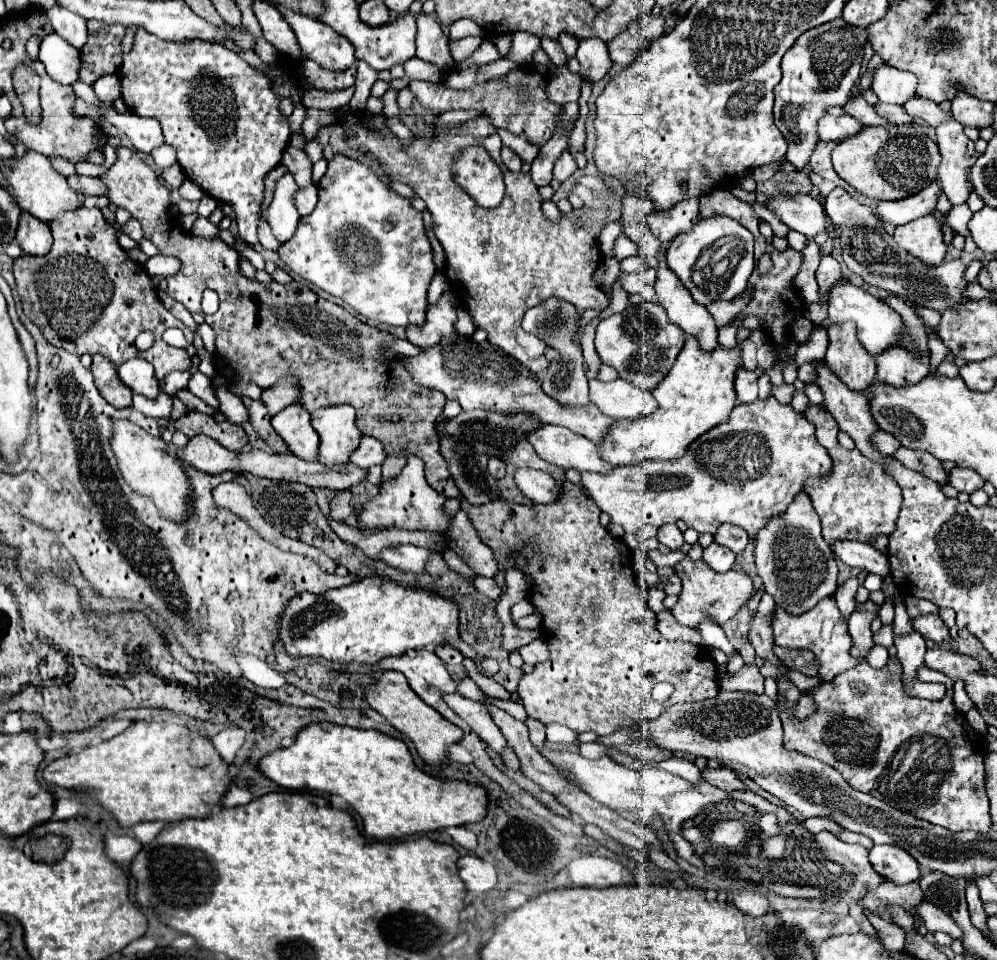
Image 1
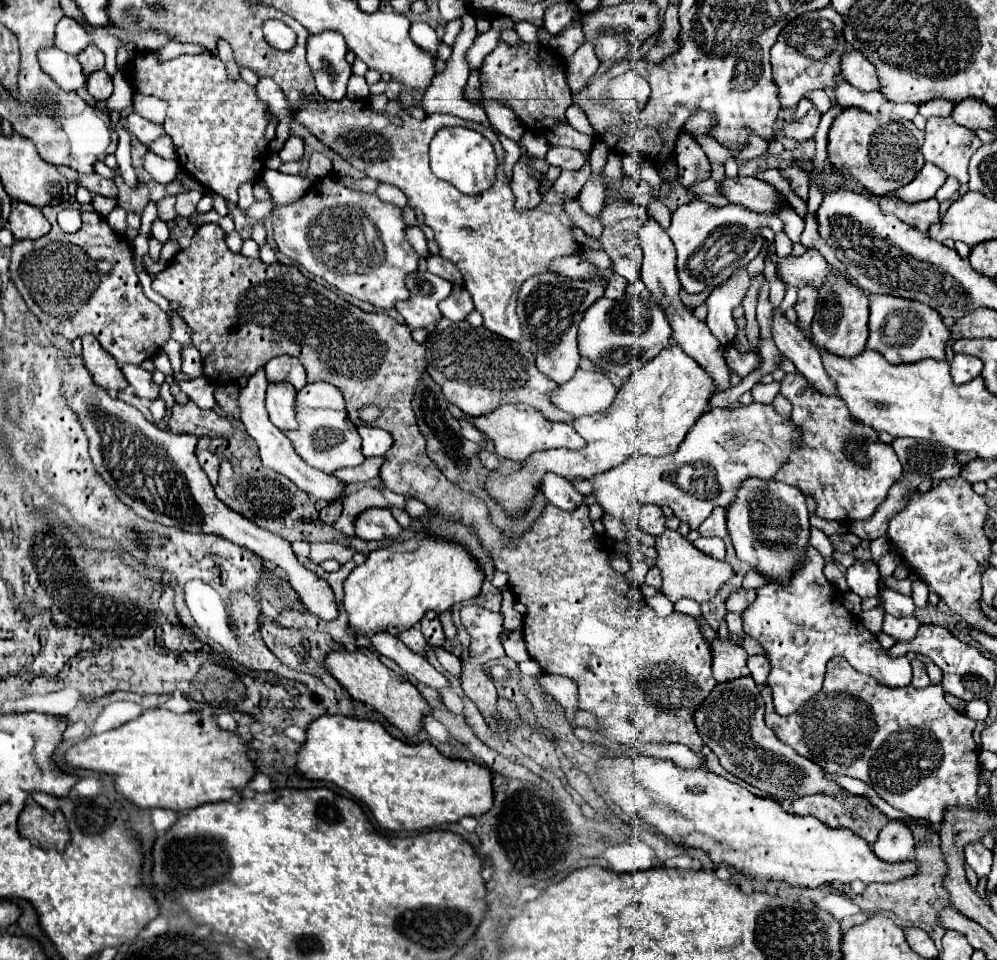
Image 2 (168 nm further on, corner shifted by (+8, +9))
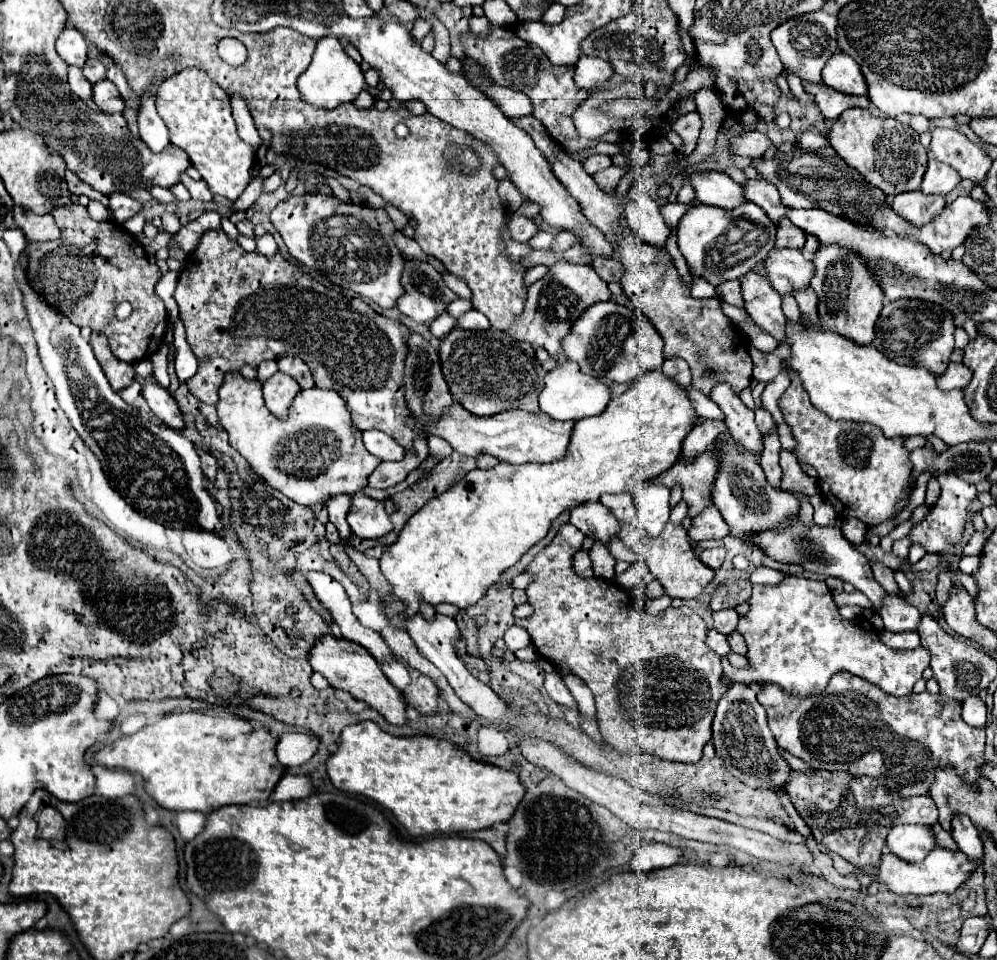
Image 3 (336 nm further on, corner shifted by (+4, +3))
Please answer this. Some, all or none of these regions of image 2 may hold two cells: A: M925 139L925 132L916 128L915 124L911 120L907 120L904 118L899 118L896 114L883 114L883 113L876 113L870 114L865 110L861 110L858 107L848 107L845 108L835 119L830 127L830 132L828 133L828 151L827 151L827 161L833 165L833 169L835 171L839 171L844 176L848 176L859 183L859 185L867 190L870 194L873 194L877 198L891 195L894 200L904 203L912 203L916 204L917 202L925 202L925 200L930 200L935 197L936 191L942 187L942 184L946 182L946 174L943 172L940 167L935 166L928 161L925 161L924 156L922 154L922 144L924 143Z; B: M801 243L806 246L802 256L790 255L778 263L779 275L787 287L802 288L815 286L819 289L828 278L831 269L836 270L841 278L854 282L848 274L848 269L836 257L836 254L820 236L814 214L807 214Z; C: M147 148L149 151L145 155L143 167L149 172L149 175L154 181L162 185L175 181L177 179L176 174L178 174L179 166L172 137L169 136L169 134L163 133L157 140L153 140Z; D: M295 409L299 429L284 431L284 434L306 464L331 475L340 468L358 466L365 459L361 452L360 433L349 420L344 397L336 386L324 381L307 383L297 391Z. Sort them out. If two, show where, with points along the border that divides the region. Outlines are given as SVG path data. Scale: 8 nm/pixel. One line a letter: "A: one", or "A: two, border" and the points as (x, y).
A: two, border (925, 161), (915, 175), (892, 194)
B: two, border (807, 249), (816, 249), (831, 268)
C: two, border (149, 151), (165, 158), (176, 159)
D: one

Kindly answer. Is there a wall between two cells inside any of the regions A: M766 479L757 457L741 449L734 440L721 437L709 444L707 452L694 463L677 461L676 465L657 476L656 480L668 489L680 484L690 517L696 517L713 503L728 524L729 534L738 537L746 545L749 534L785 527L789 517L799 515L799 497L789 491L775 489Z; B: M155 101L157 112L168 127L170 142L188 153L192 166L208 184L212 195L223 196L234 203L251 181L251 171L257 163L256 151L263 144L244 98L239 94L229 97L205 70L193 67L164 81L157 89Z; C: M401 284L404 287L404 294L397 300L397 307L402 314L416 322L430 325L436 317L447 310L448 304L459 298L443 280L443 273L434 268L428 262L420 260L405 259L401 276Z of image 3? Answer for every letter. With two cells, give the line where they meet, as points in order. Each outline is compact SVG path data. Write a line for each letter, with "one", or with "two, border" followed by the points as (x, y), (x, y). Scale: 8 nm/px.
A: two, border (707, 451), (715, 453), (720, 461), (711, 488), (710, 498), (712, 502)
B: two, border (231, 97), (230, 110), (236, 132), (255, 151)
C: one

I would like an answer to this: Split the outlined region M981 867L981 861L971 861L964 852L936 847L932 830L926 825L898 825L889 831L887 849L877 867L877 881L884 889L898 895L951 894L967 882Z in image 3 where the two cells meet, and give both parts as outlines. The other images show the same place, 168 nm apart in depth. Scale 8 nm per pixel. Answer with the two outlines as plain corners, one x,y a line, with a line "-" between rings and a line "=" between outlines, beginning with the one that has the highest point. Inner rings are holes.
898,825
889,831
887,849
905,862
921,862
936,847
932,830
926,825
=
933,848
932,851
921,860
921,862
905,862
897,858
890,851
886,851
877,867
877,881
884,889
898,895
929,895
936,893
951,894
957,888
967,882
968,877
981,867
981,861
971,861
964,852
959,850
948,850
946,848

